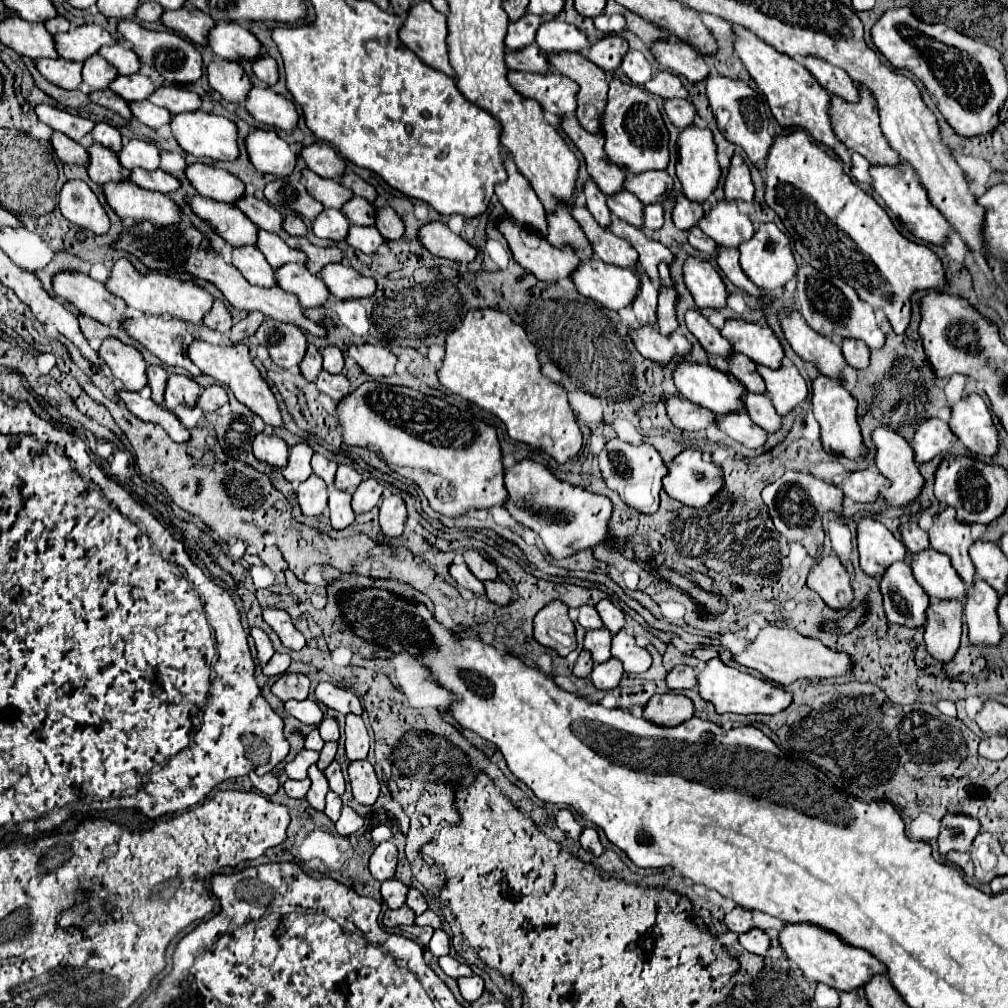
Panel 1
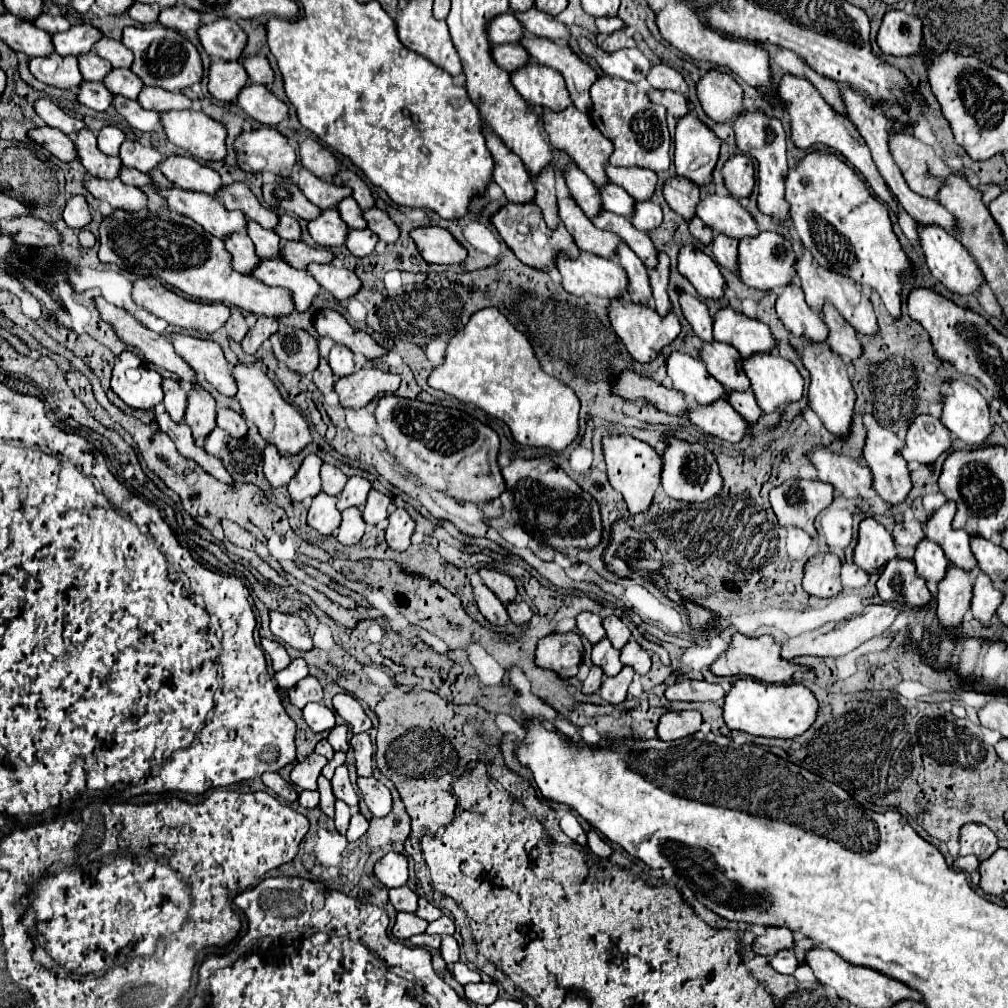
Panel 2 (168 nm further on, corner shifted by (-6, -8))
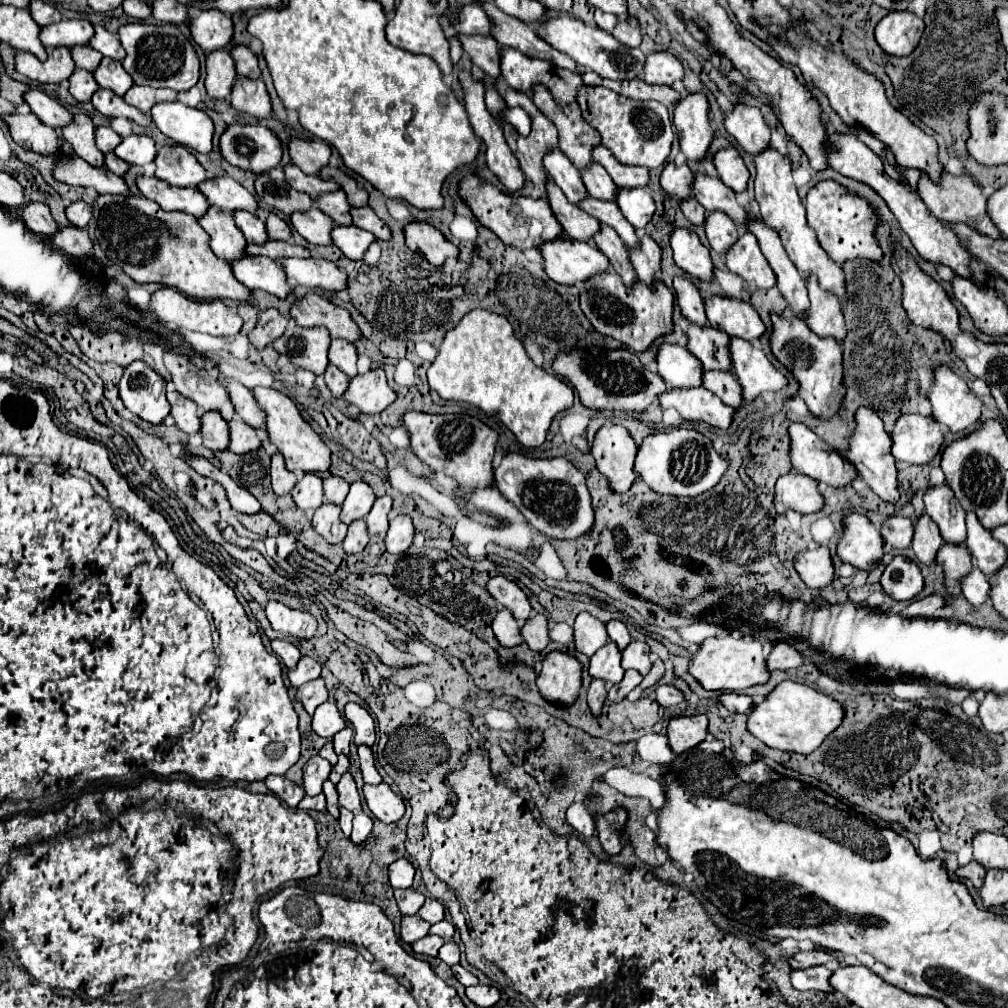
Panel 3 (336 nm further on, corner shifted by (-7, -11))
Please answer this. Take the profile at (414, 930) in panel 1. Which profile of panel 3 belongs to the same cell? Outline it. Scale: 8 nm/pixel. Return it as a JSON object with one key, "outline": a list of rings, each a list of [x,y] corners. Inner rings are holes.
{"outline":[[[426,935],[422,937],[420,941],[414,941],[412,943],[412,949],[414,953],[422,953],[422,955],[438,955],[438,949],[444,945],[444,939],[442,937],[432,937],[432,935]]]}

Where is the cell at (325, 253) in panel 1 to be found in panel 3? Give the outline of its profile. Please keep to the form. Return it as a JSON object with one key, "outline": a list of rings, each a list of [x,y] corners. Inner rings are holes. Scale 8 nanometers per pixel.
{"outline":[[[272,239],[268,243],[262,243],[262,245],[248,245],[246,253],[248,255],[264,255],[264,257],[270,257],[274,261],[288,259],[288,257],[300,257],[300,259],[312,257],[310,249],[306,249],[306,247],[300,247],[300,245],[288,243],[288,241],[272,241]]]}

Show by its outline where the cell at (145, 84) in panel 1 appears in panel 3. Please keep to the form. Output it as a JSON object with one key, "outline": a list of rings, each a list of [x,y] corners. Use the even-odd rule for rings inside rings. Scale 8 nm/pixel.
{"outline":[[[104,57],[100,67],[94,71],[94,79],[102,89],[110,89],[120,97],[134,85],[132,77],[124,71],[122,63],[108,57]]]}

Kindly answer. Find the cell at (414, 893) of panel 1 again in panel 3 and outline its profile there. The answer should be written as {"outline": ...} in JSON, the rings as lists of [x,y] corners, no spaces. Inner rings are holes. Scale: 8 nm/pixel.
{"outline":[[[426,899],[426,903],[422,905],[422,909],[418,911],[418,915],[428,921],[428,923],[436,923],[436,921],[442,921],[444,919],[444,907],[440,901],[436,899]]]}

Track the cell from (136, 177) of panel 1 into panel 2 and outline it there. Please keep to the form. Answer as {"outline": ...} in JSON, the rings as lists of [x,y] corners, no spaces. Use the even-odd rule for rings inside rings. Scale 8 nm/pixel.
{"outline":[[[121,166],[119,178],[121,178],[125,184],[131,184],[131,186],[151,184],[151,176],[149,176],[149,174],[143,174],[143,172],[139,172],[139,170],[135,170],[135,168],[127,168],[127,166]]]}

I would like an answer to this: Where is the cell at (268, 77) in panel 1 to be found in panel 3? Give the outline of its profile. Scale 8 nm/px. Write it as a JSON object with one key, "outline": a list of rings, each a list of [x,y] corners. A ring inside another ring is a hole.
{"outline":[[[234,47],[232,49],[232,59],[234,59],[234,65],[236,65],[236,73],[240,77],[248,77],[248,79],[260,79],[262,71],[258,67],[258,57],[248,49],[248,47]]]}

